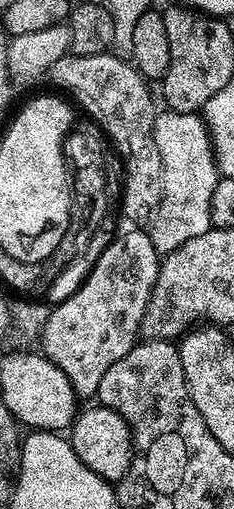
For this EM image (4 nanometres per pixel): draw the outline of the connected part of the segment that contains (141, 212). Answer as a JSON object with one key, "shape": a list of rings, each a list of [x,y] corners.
{"shape":[[[69,53],[51,67],[49,79],[59,87],[67,87],[66,94],[92,115],[88,116],[109,143],[111,139],[112,145],[119,150],[123,158],[123,211],[131,219],[143,219],[147,214],[150,216],[162,200],[161,158],[153,139],[157,107],[151,100],[148,80],[143,78],[135,64],[118,54],[111,54]]]}

